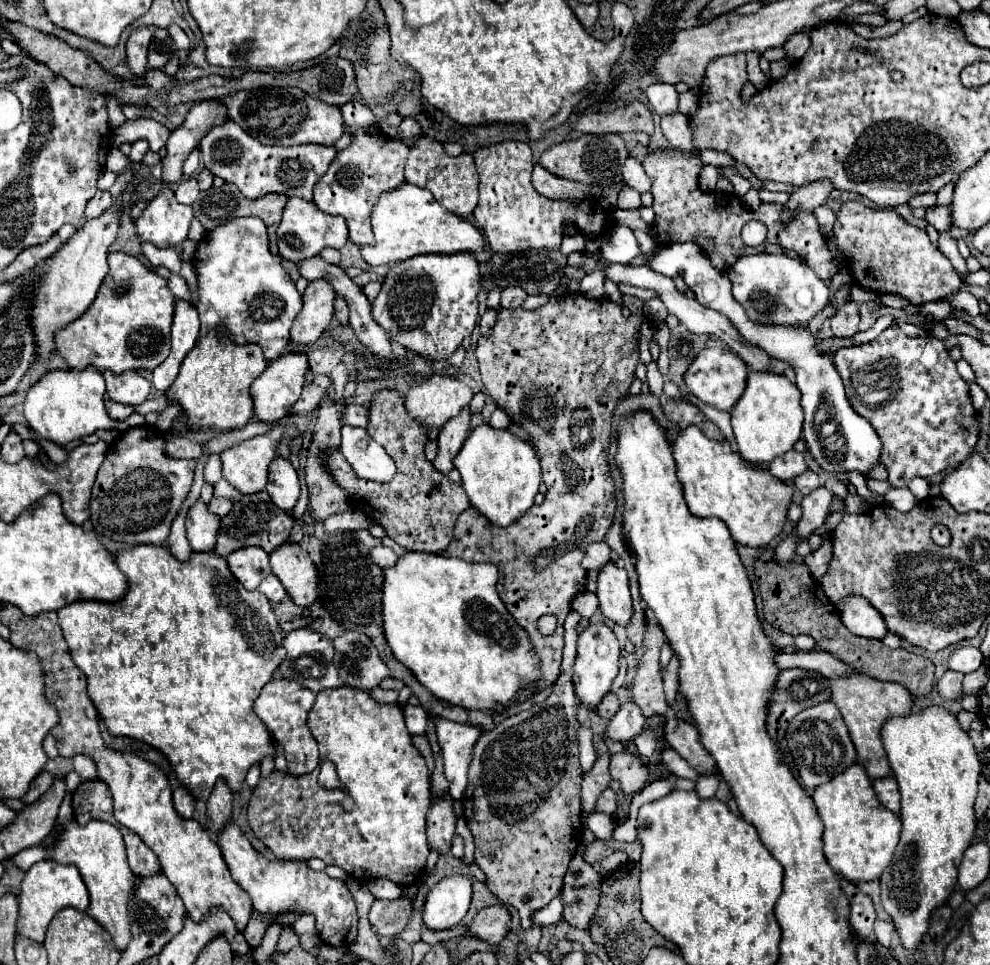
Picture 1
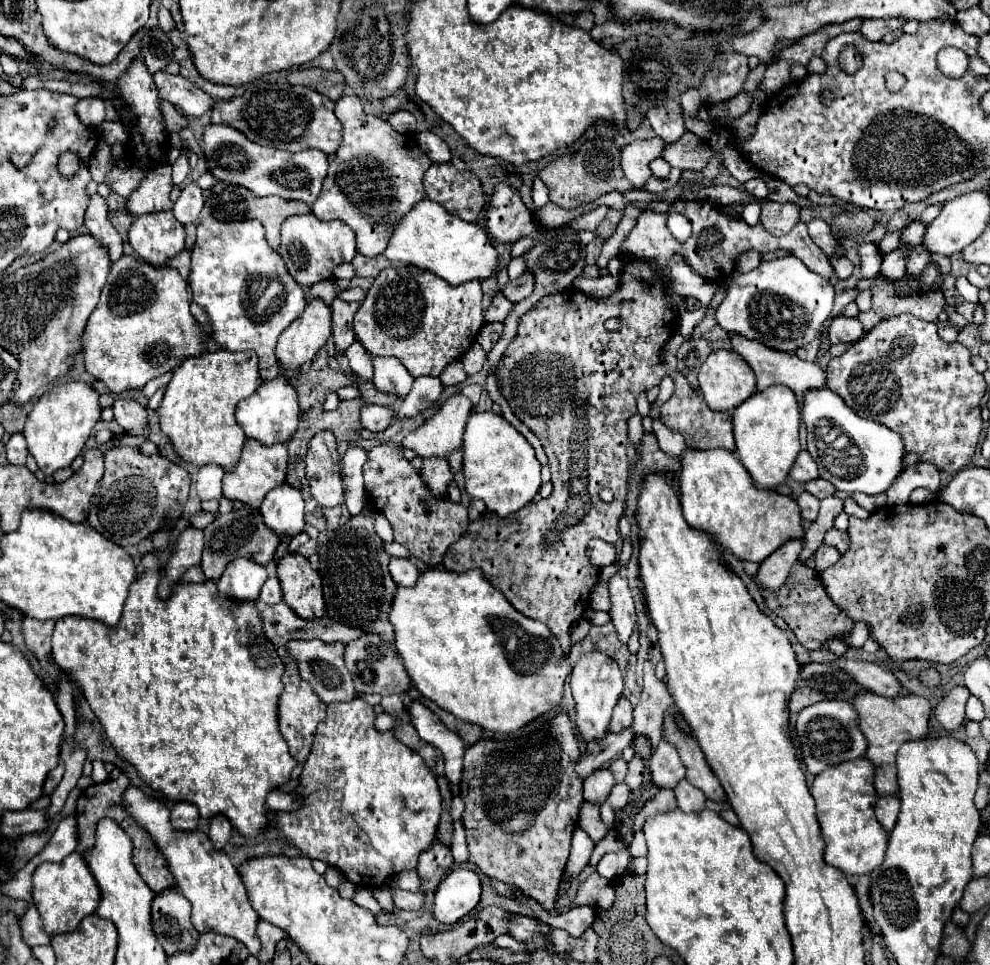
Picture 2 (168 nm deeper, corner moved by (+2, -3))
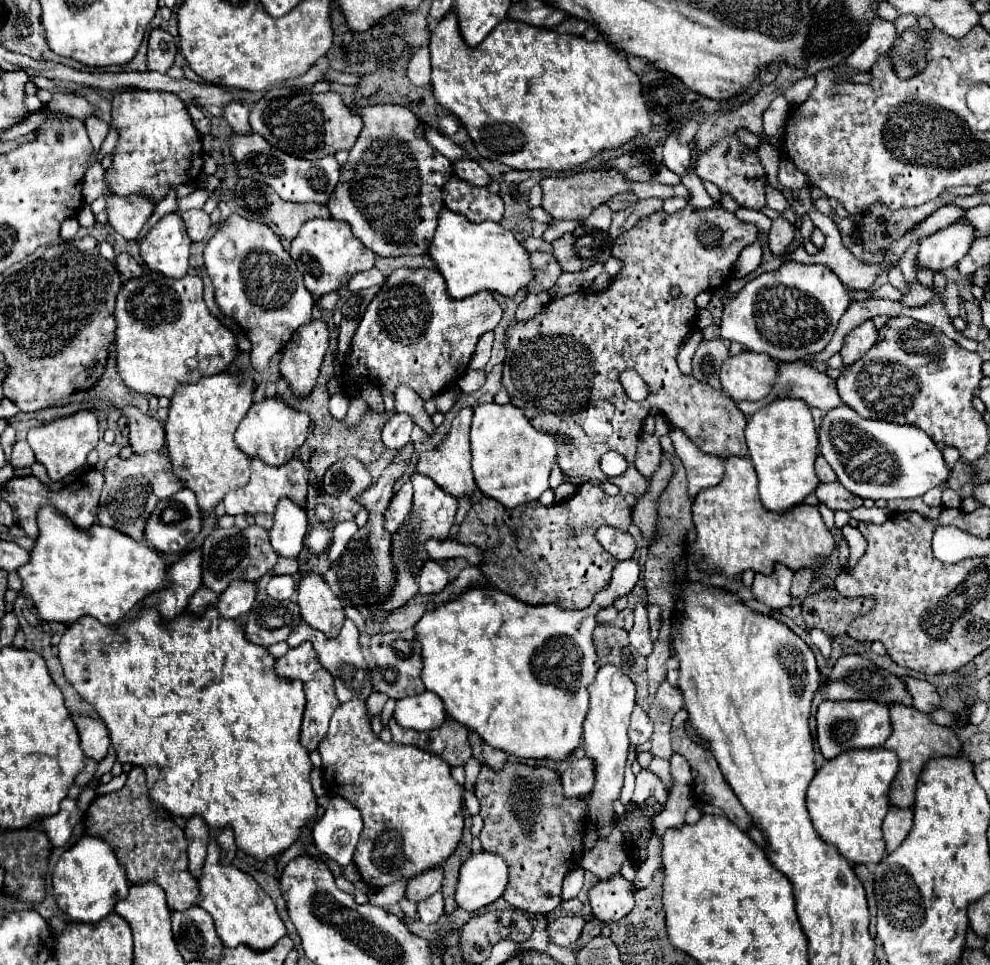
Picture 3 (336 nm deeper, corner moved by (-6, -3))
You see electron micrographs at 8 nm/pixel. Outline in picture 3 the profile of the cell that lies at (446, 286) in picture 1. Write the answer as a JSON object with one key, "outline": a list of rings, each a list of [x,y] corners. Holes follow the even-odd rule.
{"outline":[[[396,269],[386,283],[380,287],[372,303],[368,305],[356,333],[352,339],[352,347],[348,357],[344,359],[344,393],[358,391],[358,383],[362,379],[384,387],[388,395],[394,395],[398,385],[408,385],[414,389],[424,401],[442,393],[450,383],[456,383],[468,369],[470,357],[476,349],[478,339],[486,331],[494,331],[502,319],[502,309],[494,301],[488,291],[478,291],[468,299],[452,299],[448,295],[448,287],[444,277],[436,269]]]}

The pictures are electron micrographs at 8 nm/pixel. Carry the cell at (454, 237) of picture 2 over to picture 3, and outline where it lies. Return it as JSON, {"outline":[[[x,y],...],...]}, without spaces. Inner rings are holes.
{"outline":[[[448,209],[440,213],[430,257],[438,263],[438,269],[448,283],[448,293],[454,299],[464,299],[482,289],[504,297],[514,297],[520,289],[526,289],[534,277],[528,251],[508,229],[492,221],[470,223],[464,215]]]}

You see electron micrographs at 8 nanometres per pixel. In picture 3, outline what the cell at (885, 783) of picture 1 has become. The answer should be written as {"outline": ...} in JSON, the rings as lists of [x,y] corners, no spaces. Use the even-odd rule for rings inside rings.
{"outline":[[[898,807],[888,809],[888,815],[884,817],[884,825],[882,825],[888,853],[892,853],[902,845],[904,837],[912,829],[912,819],[914,819],[912,809],[898,809]]]}

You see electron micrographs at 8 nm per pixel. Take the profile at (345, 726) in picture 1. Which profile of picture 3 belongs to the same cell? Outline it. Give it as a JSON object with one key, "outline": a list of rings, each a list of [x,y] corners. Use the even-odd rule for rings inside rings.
{"outline":[[[362,699],[340,703],[330,719],[330,731],[322,739],[318,751],[324,761],[322,771],[324,779],[330,781],[330,791],[348,799],[362,813],[364,831],[354,851],[354,865],[370,887],[384,889],[394,881],[412,879],[446,863],[446,859],[458,847],[464,831],[464,789],[452,779],[450,767],[444,763],[444,759],[418,747],[398,745],[394,741],[382,743],[372,733]]]}

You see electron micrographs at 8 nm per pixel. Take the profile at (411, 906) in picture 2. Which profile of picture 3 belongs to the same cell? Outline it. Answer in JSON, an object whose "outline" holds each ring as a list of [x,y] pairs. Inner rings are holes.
{"outline":[[[438,891],[436,895],[432,895],[432,897],[418,903],[418,915],[420,915],[422,923],[436,923],[442,913],[444,913],[444,895],[442,895],[442,891]]]}

